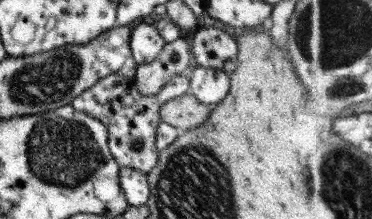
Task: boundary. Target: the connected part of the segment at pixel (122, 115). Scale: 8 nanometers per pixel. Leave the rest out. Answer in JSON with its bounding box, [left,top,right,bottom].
[71,74,189,172]

